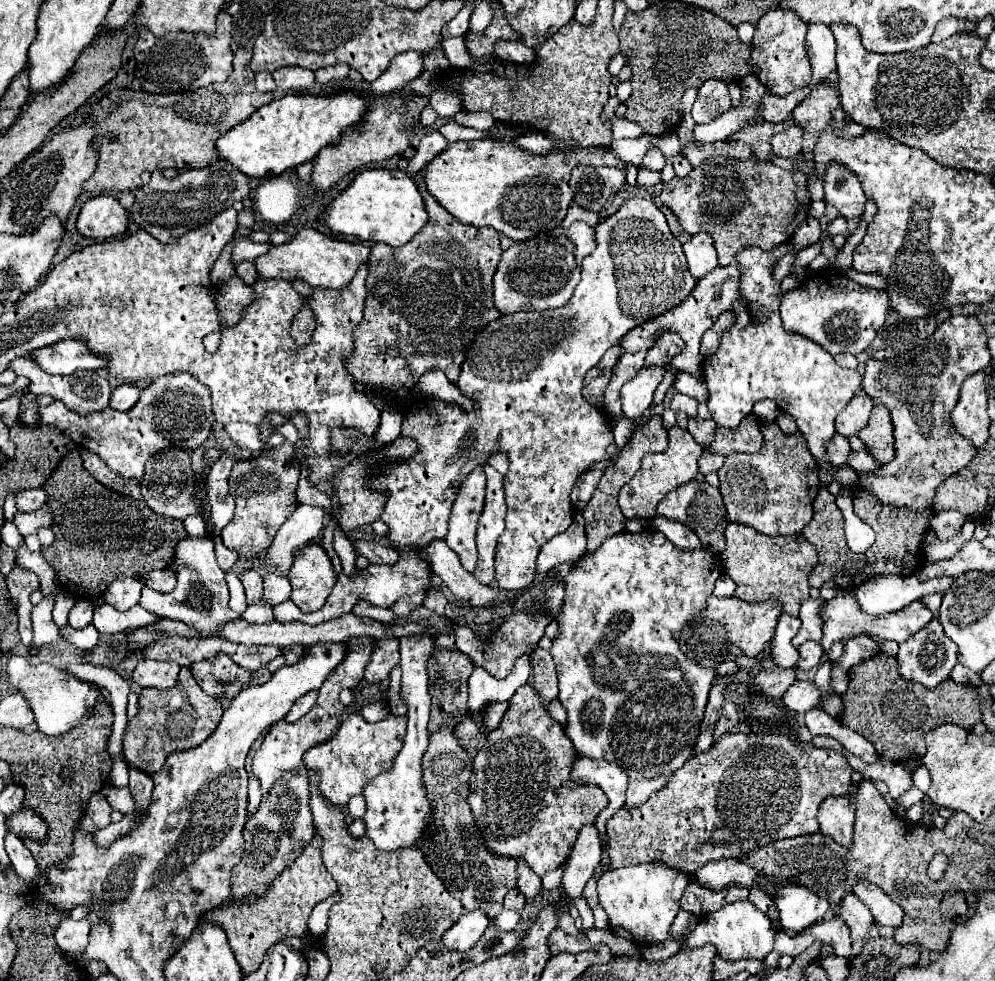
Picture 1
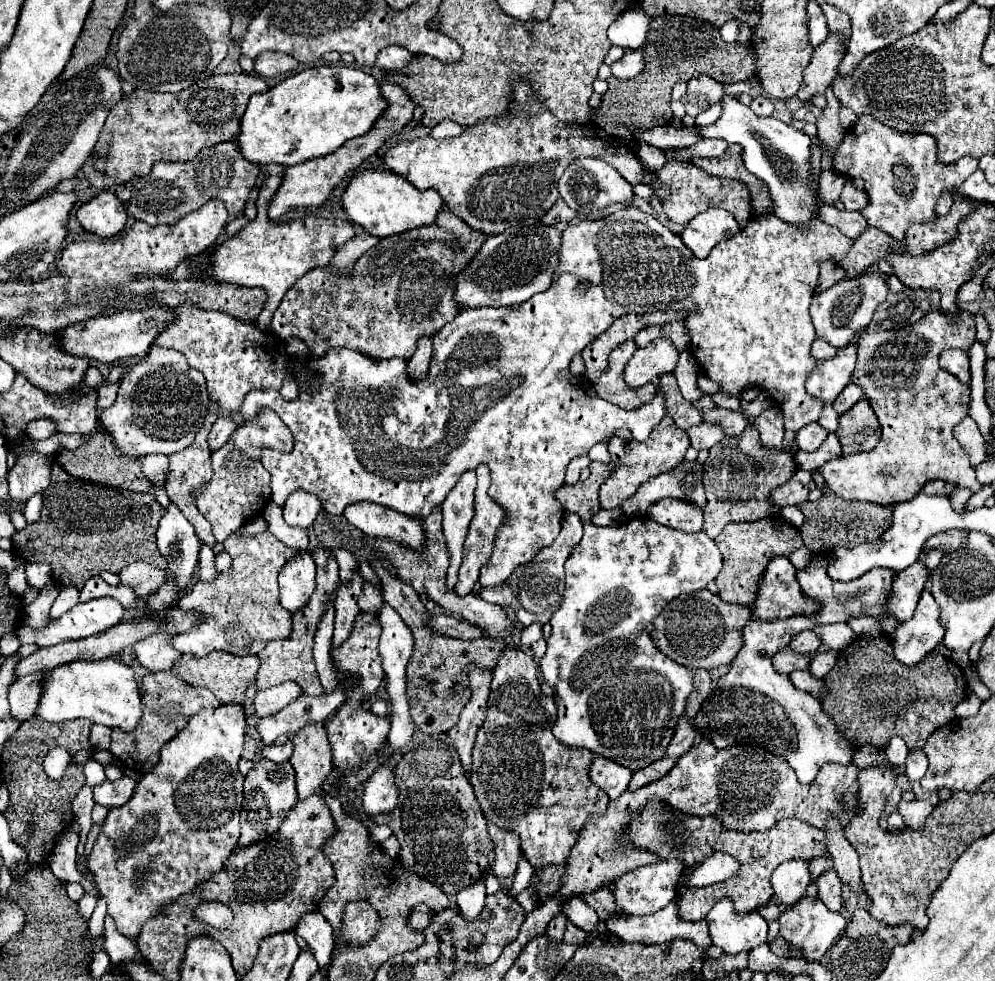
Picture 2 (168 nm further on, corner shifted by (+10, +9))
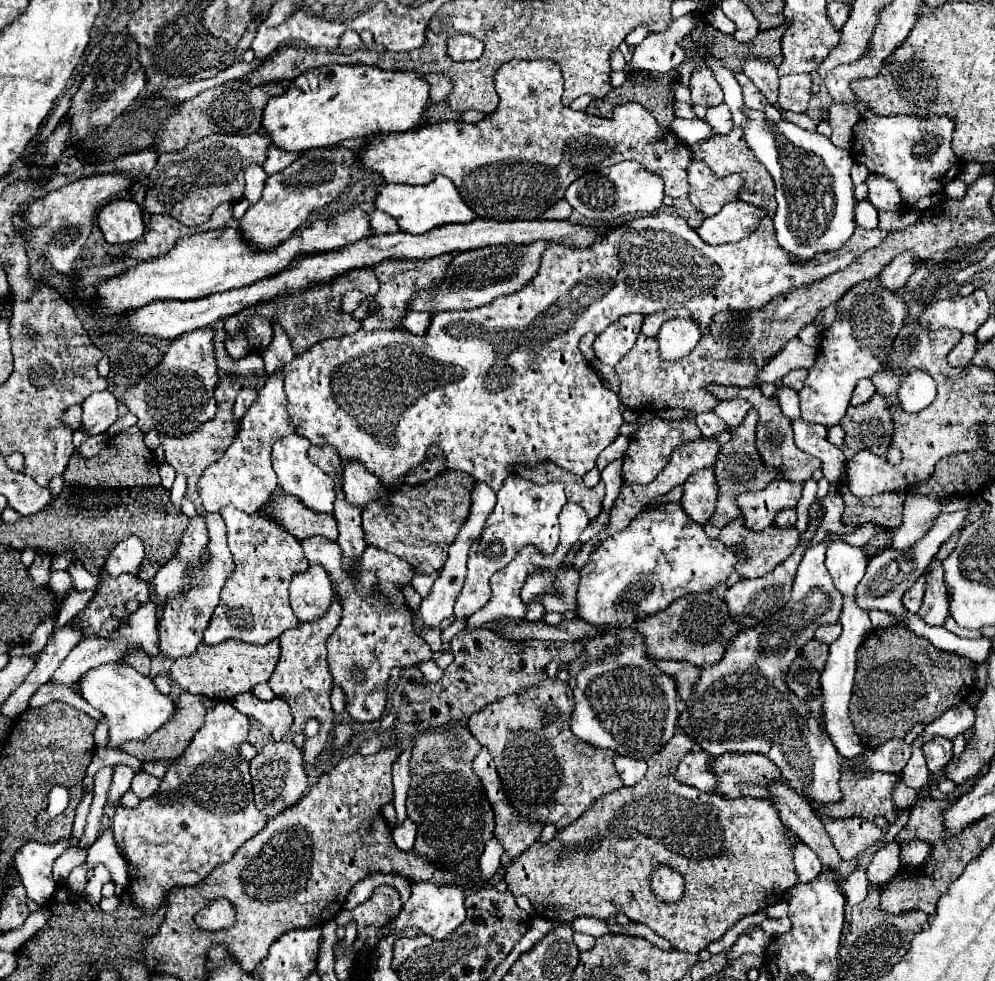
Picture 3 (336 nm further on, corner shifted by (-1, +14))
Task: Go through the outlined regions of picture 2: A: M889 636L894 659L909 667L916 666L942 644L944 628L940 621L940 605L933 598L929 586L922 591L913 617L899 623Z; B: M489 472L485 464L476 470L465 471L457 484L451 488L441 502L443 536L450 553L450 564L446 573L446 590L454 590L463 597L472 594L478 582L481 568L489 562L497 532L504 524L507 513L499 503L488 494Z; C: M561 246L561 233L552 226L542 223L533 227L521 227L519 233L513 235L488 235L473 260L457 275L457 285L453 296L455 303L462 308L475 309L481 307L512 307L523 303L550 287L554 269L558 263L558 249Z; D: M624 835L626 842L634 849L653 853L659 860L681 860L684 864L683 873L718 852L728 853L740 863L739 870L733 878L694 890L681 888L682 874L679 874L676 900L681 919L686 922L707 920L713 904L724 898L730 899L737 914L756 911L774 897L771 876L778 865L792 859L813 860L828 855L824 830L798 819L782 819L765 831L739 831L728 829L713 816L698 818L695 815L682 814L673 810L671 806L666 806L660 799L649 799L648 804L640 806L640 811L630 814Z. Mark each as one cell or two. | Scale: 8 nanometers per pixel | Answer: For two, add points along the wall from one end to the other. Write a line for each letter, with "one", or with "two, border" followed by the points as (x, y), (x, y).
A: one
B: two, border (476, 470), (473, 499), (474, 514), (463, 542), (461, 562), (457, 571), (454, 589)
C: one
D: one

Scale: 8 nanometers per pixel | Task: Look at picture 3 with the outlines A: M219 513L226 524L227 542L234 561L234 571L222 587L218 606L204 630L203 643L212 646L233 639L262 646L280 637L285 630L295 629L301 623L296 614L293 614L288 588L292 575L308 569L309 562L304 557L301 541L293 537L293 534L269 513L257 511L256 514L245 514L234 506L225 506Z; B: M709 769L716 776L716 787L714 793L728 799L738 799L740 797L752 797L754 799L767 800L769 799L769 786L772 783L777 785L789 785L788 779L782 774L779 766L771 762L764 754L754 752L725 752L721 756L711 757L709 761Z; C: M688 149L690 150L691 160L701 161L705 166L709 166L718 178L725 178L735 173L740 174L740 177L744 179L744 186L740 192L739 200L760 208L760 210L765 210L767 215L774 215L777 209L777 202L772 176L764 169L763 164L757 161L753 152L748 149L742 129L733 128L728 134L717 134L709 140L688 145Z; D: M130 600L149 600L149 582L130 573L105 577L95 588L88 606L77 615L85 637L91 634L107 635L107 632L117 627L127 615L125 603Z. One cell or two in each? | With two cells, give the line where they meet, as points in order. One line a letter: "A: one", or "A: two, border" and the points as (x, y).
A: one
B: one
C: one
D: one

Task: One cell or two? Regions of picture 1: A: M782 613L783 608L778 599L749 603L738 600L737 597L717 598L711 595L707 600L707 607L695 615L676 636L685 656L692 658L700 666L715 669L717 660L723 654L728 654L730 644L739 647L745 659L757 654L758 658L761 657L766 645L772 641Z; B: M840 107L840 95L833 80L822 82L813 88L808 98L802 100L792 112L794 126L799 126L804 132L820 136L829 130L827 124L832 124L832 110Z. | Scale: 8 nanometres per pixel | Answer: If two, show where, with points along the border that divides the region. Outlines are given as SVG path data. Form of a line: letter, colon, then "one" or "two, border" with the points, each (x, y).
A: one
B: one

